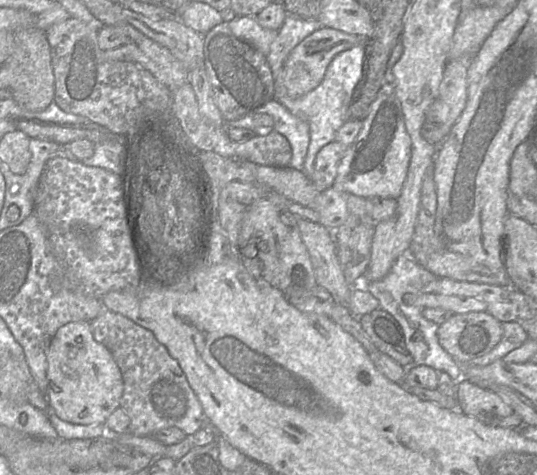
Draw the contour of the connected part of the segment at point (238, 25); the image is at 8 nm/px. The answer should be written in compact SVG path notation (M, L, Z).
M235 16L228 25L238 39L249 43L266 56L278 34L278 30L262 27L254 16Z

